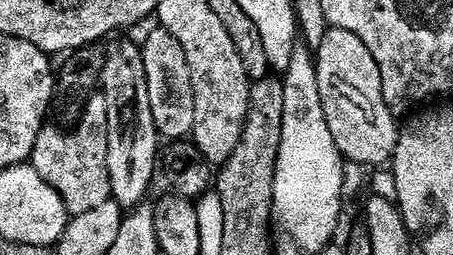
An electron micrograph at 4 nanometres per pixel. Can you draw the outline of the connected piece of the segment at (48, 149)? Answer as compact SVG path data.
M103 95L91 97L75 129L62 133L51 123L44 124L37 135L37 143L31 152L29 164L38 175L62 199L68 214L88 213L101 203L112 200L110 177L107 170L109 159L109 119L107 118L107 98Z

